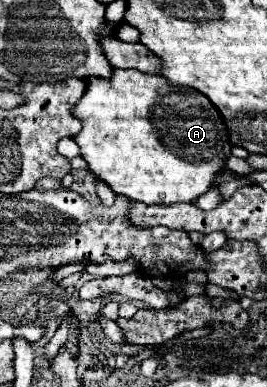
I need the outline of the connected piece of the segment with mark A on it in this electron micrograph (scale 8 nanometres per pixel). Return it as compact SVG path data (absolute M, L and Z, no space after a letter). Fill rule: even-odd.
M113 70L113 76L109 80L89 78L87 80L87 90L85 90L83 98L75 104L73 114L83 122L83 130L75 136L75 142L79 144L81 156L87 160L89 170L97 178L107 182L115 194L123 194L133 202L143 202L143 204L183 204L183 202L187 202L187 204L193 204L201 194L205 194L215 184L219 172L225 168L225 162L231 156L229 130L227 130L219 110L211 104L211 100L207 96L203 96L201 92L193 90L193 88L171 84L163 76L151 76L151 74L143 74L143 72L137 72L137 70Z

